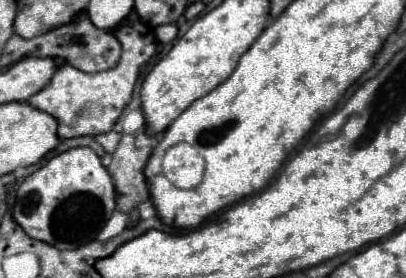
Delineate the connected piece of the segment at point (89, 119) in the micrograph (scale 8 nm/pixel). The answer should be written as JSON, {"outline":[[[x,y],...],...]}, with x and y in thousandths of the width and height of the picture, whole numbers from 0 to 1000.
{"outline":[[[352,76],[328,83],[328,97],[288,97],[278,108],[283,133],[298,147],[298,212],[278,248],[249,263],[209,263],[185,248],[180,234],[160,227],[135,255],[121,306],[86,335],[71,371],[145,435],[145,493],[175,500],[195,486],[244,486],[273,471],[293,414],[303,406],[308,378],[323,356],[333,291],[342,277],[342,241],[372,212],[387,176],[382,119]]]}

